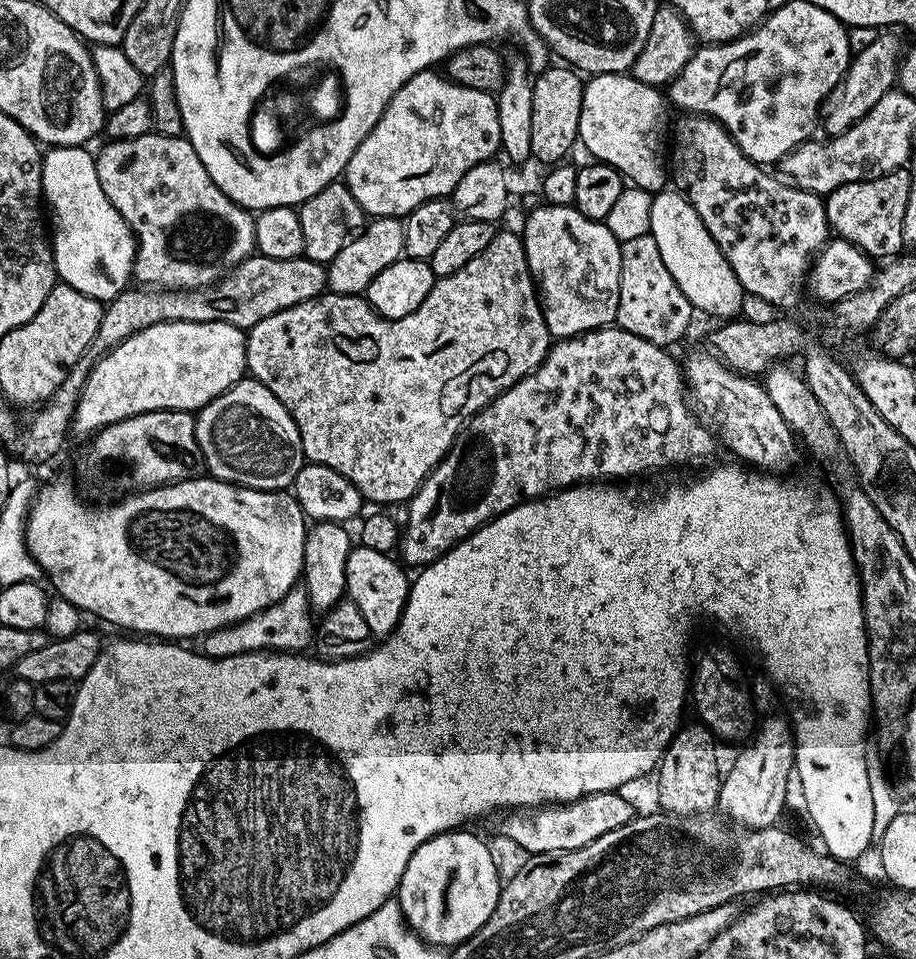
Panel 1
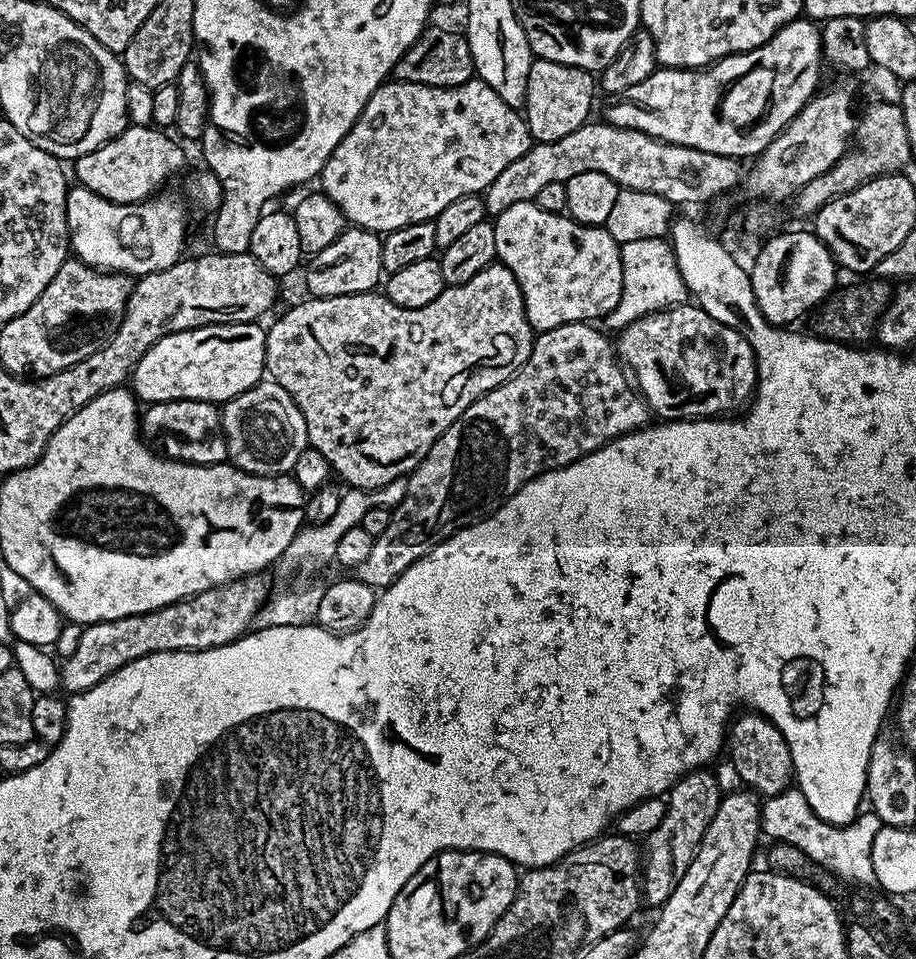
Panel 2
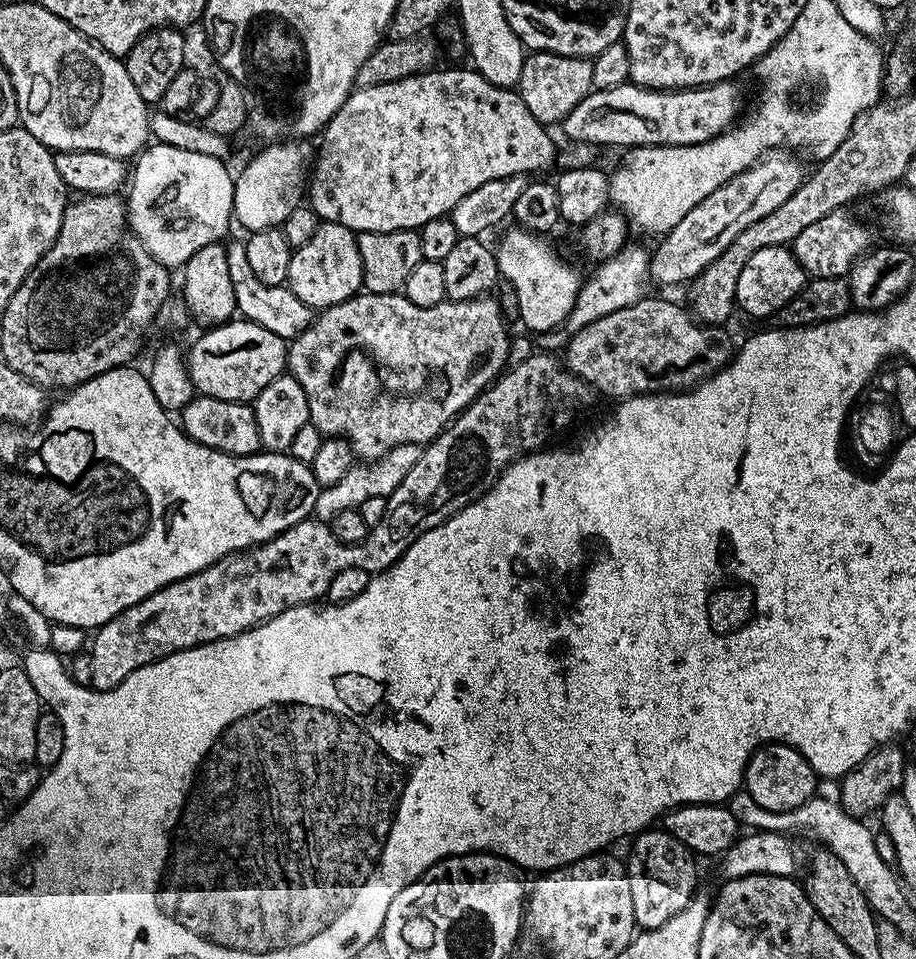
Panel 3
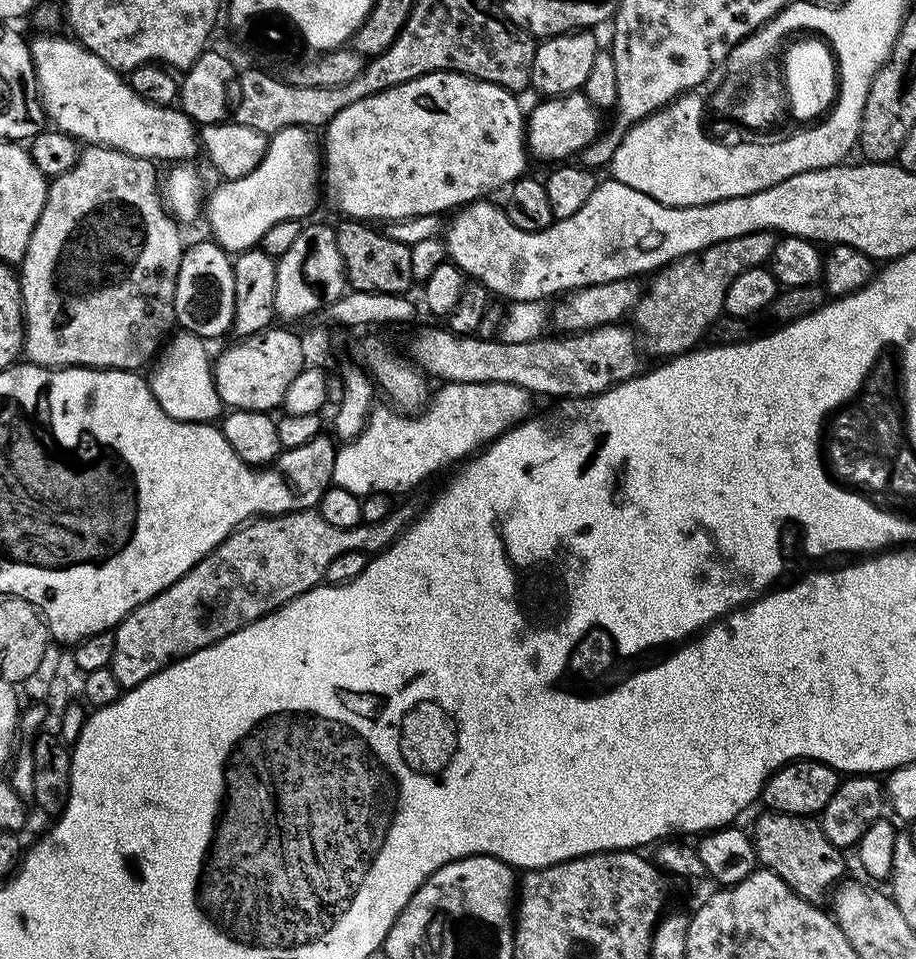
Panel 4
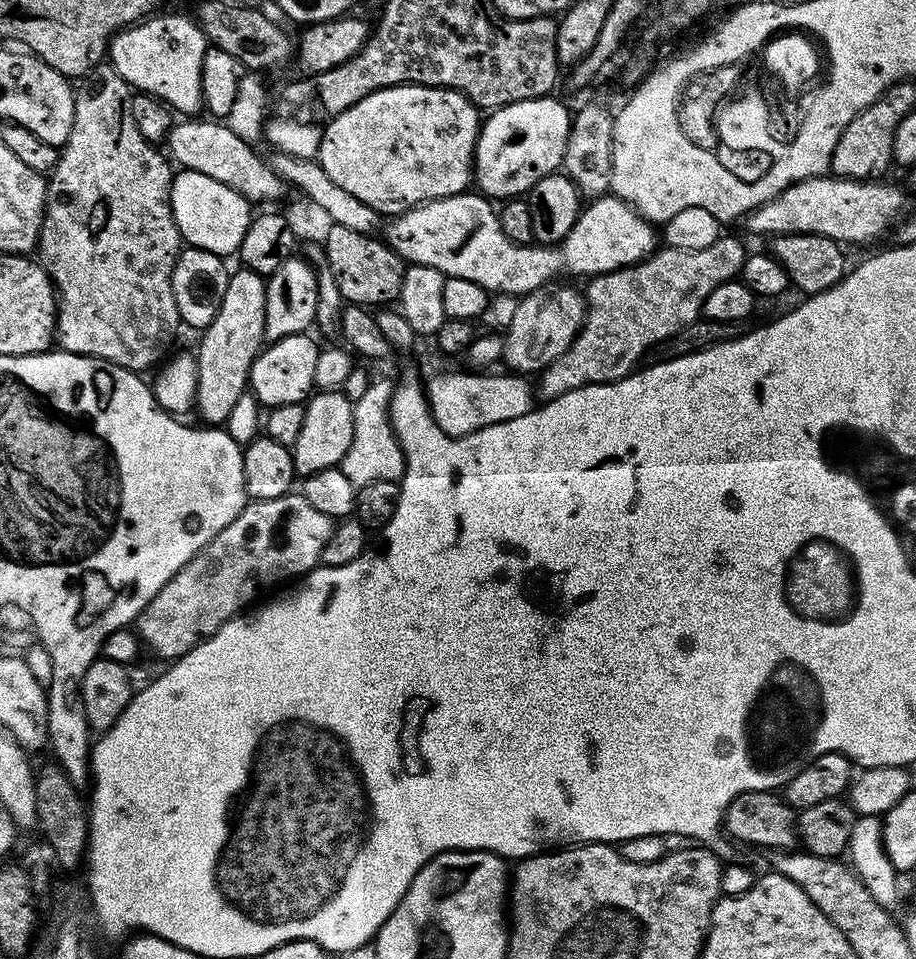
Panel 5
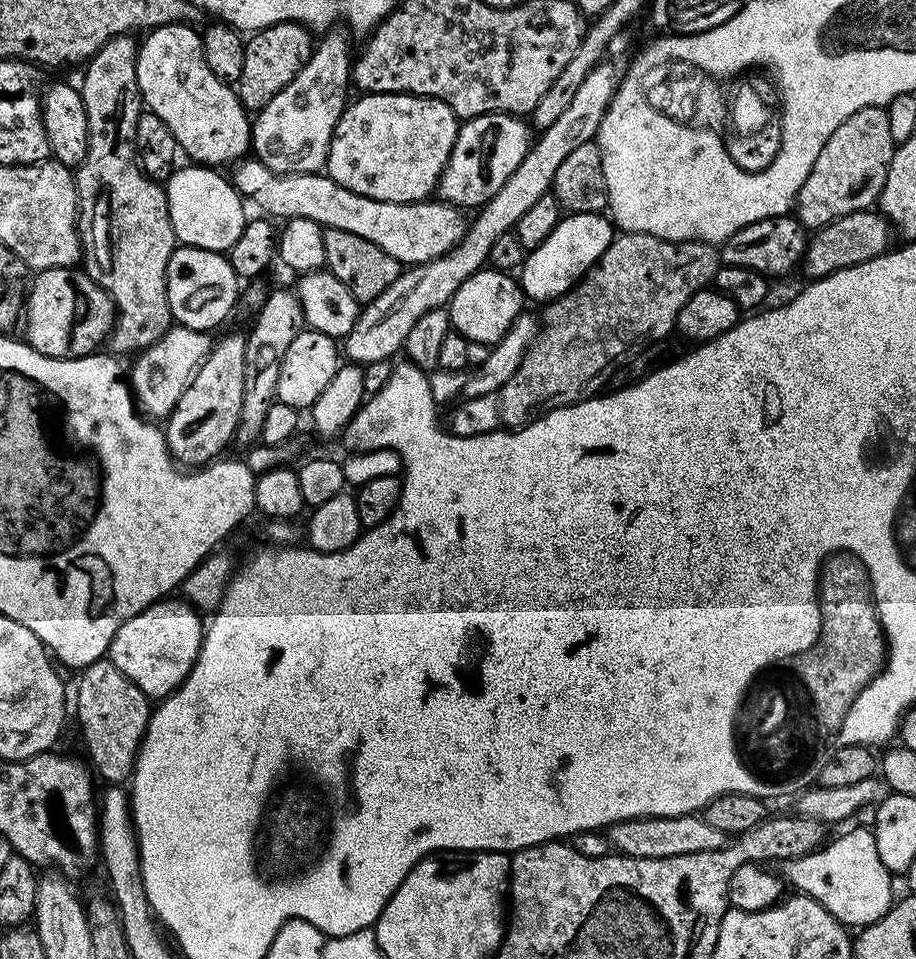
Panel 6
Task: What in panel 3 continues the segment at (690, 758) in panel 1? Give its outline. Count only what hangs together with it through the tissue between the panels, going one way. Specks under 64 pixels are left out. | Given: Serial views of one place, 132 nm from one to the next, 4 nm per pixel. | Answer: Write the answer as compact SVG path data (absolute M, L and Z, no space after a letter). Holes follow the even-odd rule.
M645 830L635 837L636 845L626 856L630 878L630 894L633 895L634 918L641 931L657 929L670 918L684 910L695 895L698 885L697 857L678 842L667 830Z

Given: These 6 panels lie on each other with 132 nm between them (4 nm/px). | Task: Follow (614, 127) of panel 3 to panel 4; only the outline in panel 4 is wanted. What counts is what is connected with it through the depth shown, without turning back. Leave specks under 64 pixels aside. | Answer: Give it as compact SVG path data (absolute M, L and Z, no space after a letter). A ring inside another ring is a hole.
M583 91L568 96L553 96L539 101L541 104L526 116L526 148L533 157L552 162L568 162L600 135L601 113L585 98Z

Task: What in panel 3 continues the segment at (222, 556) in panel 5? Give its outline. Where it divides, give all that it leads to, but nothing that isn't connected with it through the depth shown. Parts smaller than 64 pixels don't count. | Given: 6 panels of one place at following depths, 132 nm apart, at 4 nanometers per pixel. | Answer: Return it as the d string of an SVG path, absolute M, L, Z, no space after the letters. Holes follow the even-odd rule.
M548 350L537 353L537 356L526 357L521 364L513 363L421 451L418 462L414 462L410 474L402 478L398 490L387 496L388 509L382 522L371 525L362 542L338 542L325 521L309 518L290 526L285 532L266 542L255 544L252 548L243 548L241 552L231 552L229 556L223 556L202 571L160 588L153 596L147 596L142 602L130 606L110 622L95 629L93 636L96 637L93 640L91 637L90 640L90 657L93 662L91 687L98 692L105 692L121 684L127 676L134 674L134 670L150 666L170 654L237 636L282 614L288 608L319 601L327 597L330 582L334 582L334 574L342 574L342 570L347 568L375 574L394 566L394 562L398 562L398 558L402 558L402 554L406 554L409 546L419 536L426 534L426 530L434 530L434 526L446 522L454 513L461 512L466 506L485 496L512 463L521 456L547 449L559 432L566 431L575 422L576 415L583 408L591 406L594 390L585 380L569 371L565 361L556 357L559 355Z

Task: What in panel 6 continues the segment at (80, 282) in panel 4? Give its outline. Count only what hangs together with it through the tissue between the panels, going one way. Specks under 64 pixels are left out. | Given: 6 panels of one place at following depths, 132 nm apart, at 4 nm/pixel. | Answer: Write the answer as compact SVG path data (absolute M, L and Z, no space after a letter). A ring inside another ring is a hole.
M131 35L116 36L102 46L87 61L84 81L78 84L88 123L86 158L74 169L78 227L82 245L82 268L98 286L110 294L116 304L116 325L110 337L111 351L139 354L152 347L174 324L168 291L166 270L170 254L178 246L174 226L170 222L168 194L163 183L149 180L136 155L136 123L142 111L140 87L136 81L137 41Z

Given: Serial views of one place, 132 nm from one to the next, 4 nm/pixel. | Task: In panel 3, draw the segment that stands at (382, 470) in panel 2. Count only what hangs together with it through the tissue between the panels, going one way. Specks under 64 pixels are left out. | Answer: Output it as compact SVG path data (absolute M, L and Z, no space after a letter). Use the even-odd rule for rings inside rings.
M357 294L346 302L335 304L332 308L323 309L313 319L310 327L304 331L297 340L288 344L287 371L306 390L306 406L308 407L308 419L317 427L325 437L339 436L352 445L353 453L361 461L371 462L385 456L389 450L399 444L419 444L427 446L492 383L505 371L508 360L508 328L504 325L504 312L500 304L492 300L491 295L479 296L476 300L449 300L438 306L423 308L414 306L402 294L391 296L390 294ZM388 359L396 360L396 396L388 387L392 384L392 372L384 363Z

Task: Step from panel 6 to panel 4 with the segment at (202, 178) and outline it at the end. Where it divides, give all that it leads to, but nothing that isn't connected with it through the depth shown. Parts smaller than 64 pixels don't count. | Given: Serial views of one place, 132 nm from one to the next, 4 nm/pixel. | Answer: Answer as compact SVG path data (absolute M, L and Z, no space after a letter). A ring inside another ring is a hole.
M290 126L280 132L271 133L268 149L250 174L237 180L224 180L216 189L206 196L206 216L208 212L208 228L212 231L211 239L229 254L239 254L248 248L255 248L260 239L278 222L287 220L303 221L316 208L316 192L318 196L318 136L311 128Z

